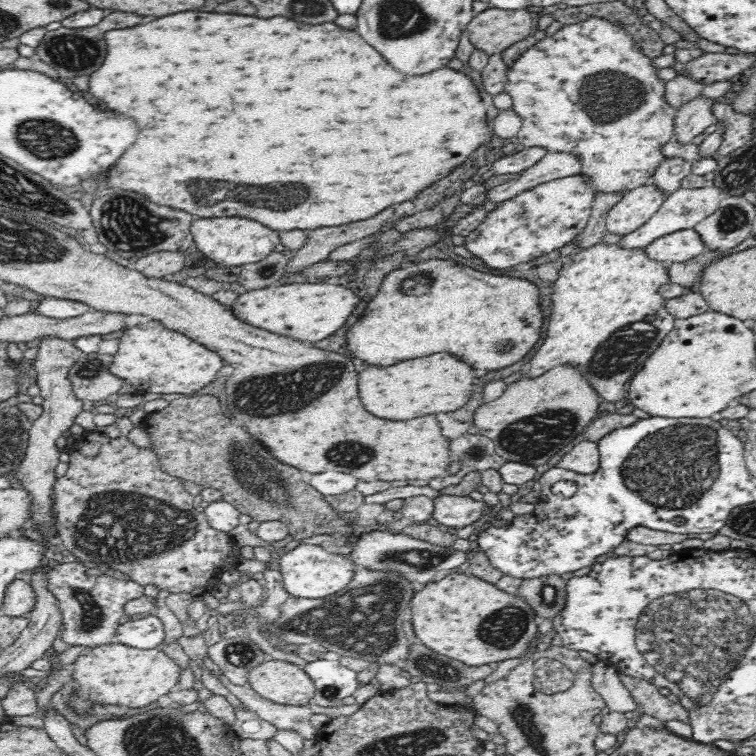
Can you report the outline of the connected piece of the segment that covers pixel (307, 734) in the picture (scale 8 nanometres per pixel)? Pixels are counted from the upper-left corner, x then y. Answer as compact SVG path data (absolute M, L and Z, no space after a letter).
M223 673L219 678L226 684L230 692L240 698L248 708L254 711L262 720L270 722L277 730L291 730L297 732L303 739L315 738L317 729L312 726L310 706L288 706L287 704L276 704L256 694L248 684L243 686L232 685Z

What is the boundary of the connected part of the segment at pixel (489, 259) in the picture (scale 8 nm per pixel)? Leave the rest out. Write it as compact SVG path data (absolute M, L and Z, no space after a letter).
M584 172L540 183L516 197L496 203L481 224L465 236L464 246L488 268L496 270L536 260L568 246L582 234L592 214L597 192L592 177Z

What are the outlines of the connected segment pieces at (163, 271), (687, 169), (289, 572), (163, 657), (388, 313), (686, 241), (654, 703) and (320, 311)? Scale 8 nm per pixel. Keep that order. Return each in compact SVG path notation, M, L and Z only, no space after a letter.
M152 252L136 261L134 270L146 278L165 280L179 274L184 263L182 252Z
M665 157L651 178L652 184L666 197L682 189L682 180L692 174L692 163L677 157Z
M303 545L290 553L285 553L279 557L280 576L283 589L289 595L296 598L324 598L329 597L331 594L340 592L345 589L346 585L352 580L355 573L355 567L352 561L346 556L339 556L333 550L324 550L321 546Z
M110 642L83 651L73 664L71 678L74 687L65 702L65 707L74 716L88 718L90 714L94 714L96 704L101 707L142 708L161 700L162 696L168 695L179 682L180 669L160 648L140 650L118 642Z
M429 259L425 262L415 262L412 264L404 264L386 274L380 290L372 297L364 314L350 326L346 332L346 350L349 350L358 360L362 360L368 366L392 366L398 364L402 360L410 360L410 358L420 358L420 356L430 356L430 354L438 354L438 352L448 352L454 354L458 358L462 358L462 362L470 364L473 369L482 368L489 372L499 371L501 368L506 368L514 364L514 362L522 362L524 354L530 352L534 344L538 344L540 340L540 330L542 326L542 314L540 304L538 304L538 290L532 282L528 280L518 280L518 278L504 278L504 276L492 276L492 274L482 274L476 270L464 270L466 266L450 262L450 260L443 259Z
M692 228L672 232L657 238L642 249L643 253L665 265L687 262L704 253L706 248L700 235Z
M620 673L620 678L624 686L630 690L633 699L637 702L639 712L650 714L658 718L664 724L670 720L678 722L689 722L688 709L682 707L680 703L668 700L663 696L656 686L650 684L647 680L634 678Z
M299 282L254 289L238 296L230 310L246 325L292 338L304 344L314 344L324 340L338 330L348 315L358 305L359 299L354 292L343 285Z

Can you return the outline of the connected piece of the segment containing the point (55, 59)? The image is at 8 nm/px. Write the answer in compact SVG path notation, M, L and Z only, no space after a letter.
M112 12L108 14L104 20L98 24L86 28L68 28L62 27L49 30L40 40L35 50L34 56L38 57L40 61L48 64L52 69L57 70L59 76L64 78L74 78L75 76L86 76L92 74L104 60L106 56L106 44L104 44L104 32L114 30L114 28L126 28L126 26L134 26L142 22L140 16L130 14L130 12Z

